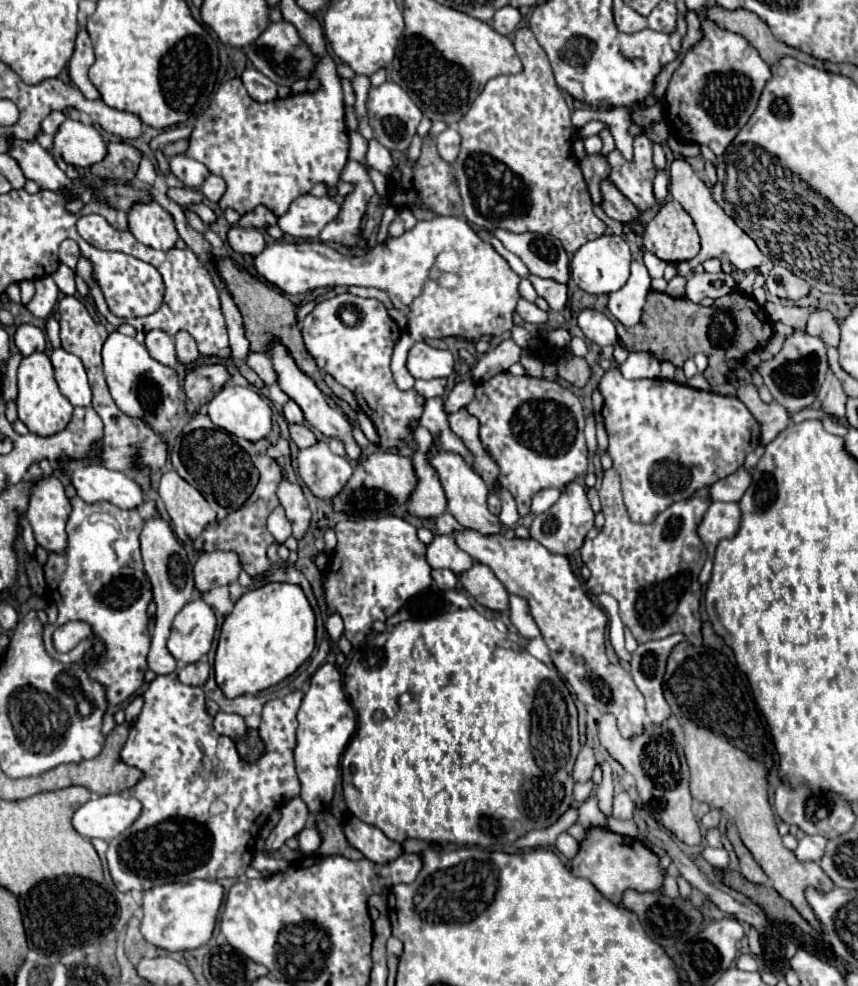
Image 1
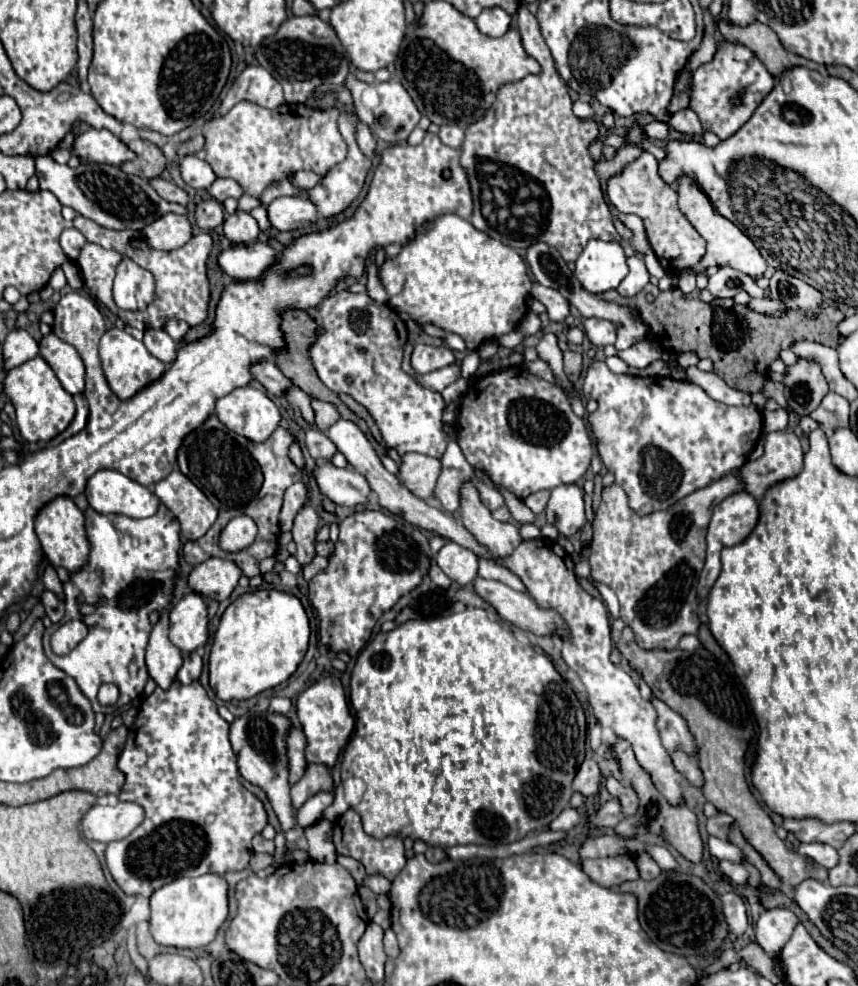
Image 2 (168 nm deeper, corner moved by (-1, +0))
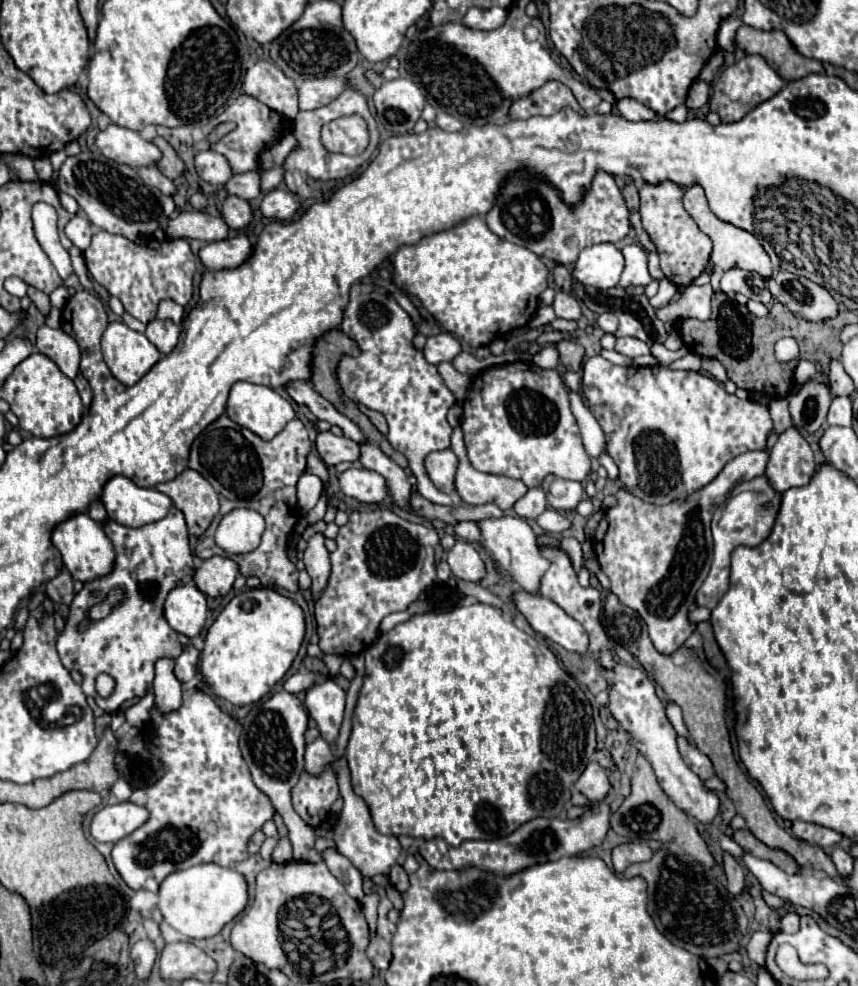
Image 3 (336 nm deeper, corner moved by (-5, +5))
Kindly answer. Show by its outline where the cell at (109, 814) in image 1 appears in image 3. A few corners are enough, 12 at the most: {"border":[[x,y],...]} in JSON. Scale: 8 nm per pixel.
{"border":[[134,803],[100,809],[90,825],[96,841],[116,843],[148,821]]}

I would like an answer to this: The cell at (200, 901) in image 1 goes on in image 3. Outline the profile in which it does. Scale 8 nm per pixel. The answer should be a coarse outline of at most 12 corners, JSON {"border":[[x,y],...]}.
{"border":[[202,863],[160,885],[164,921],[190,939],[248,903],[242,873]]}

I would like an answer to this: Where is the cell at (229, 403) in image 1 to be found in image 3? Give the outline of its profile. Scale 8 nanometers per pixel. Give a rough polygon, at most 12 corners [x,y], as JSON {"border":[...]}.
{"border":[[238,381],[226,413],[264,441],[294,419],[288,399]]}

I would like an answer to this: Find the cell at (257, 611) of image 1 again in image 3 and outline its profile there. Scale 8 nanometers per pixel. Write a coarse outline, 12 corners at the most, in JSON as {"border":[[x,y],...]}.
{"border":[[238,593],[210,625],[200,673],[244,707],[290,669],[304,613]]}

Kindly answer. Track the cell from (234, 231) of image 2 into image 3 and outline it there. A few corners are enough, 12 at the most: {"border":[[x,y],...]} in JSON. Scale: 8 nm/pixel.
{"border":[[228,195],[222,217],[230,229],[244,229],[252,221],[246,199]]}

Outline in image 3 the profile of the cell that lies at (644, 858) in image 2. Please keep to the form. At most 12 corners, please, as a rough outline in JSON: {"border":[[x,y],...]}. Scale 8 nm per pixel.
{"border":[[622,843],[612,849],[616,873],[630,863],[650,859],[652,849],[640,843]]}

